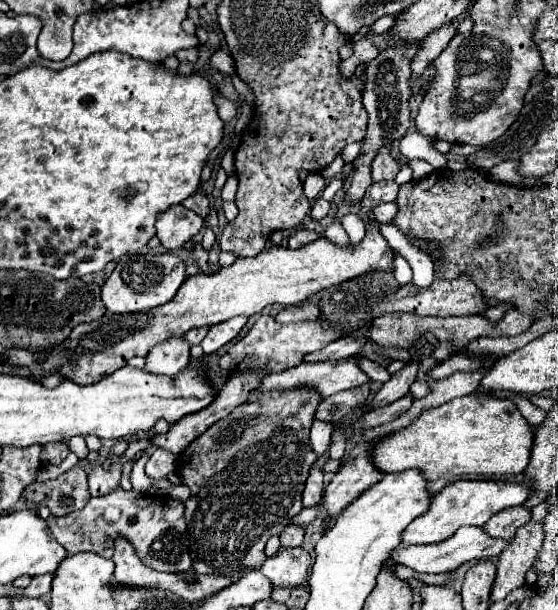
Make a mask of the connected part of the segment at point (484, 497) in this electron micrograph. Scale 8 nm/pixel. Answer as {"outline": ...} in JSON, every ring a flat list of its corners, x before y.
{"outline":[[459,480,447,488,443,488,439,494,433,496,431,508,427,514,415,518,405,530,401,540,405,544,433,544,443,542,449,536,455,534,461,526,483,526,493,514,511,508,521,506,529,498,531,490,529,486,513,484,513,482,493,482,493,480]]}

